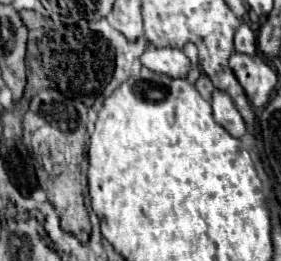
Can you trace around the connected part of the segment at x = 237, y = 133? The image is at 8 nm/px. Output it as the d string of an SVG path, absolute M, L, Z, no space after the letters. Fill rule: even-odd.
M215 90L213 92L213 100L211 100L211 106L213 106L213 116L215 120L235 138L241 138L245 134L245 122L239 114L239 110L235 108L231 96L223 90Z

